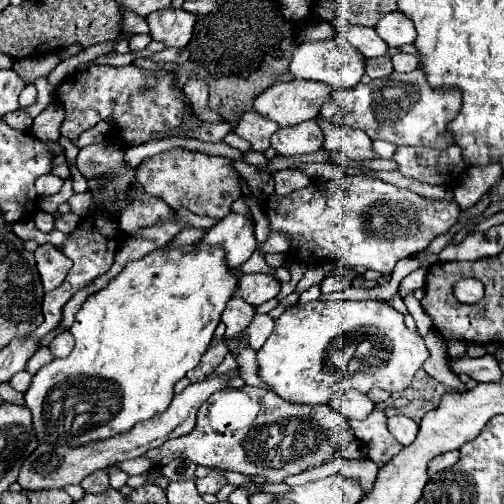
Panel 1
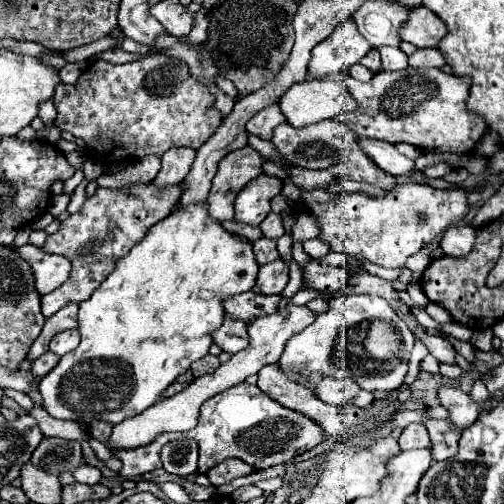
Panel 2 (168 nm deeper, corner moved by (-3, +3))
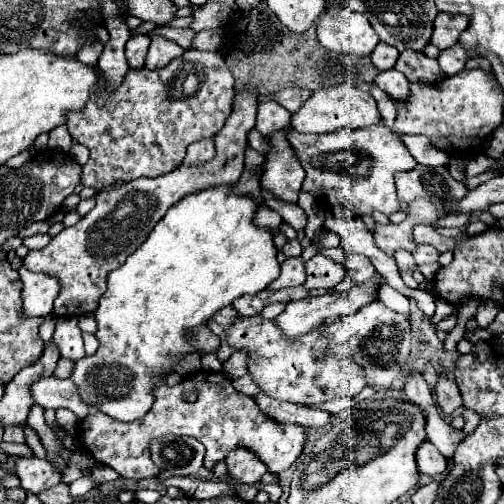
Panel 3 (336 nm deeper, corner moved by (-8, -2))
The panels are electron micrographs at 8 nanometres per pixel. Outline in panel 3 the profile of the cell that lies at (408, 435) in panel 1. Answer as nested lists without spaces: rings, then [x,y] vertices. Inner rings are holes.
[[[424,441],[416,451],[416,463],[418,463],[420,473],[426,473],[426,475],[434,477],[434,475],[438,475],[446,469],[448,459],[444,459],[440,455],[440,451],[430,441]]]

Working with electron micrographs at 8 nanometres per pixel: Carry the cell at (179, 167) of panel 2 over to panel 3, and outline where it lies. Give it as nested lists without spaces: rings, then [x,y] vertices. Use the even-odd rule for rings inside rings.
[[[202,139],[202,141],[192,143],[186,149],[186,157],[184,157],[182,165],[198,167],[202,163],[208,163],[212,157],[214,157],[214,141],[212,139]]]

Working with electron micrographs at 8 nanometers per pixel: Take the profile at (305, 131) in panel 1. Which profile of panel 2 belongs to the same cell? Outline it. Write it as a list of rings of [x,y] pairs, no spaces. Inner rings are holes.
[[[323,120],[319,124],[313,126],[305,126],[305,128],[291,128],[287,122],[279,124],[273,132],[273,140],[271,140],[277,148],[277,152],[281,154],[281,158],[285,158],[289,164],[297,166],[297,168],[309,168],[309,170],[323,170],[335,164],[345,164],[349,170],[349,178],[357,180],[357,182],[369,182],[369,184],[377,184],[379,188],[393,188],[397,184],[397,178],[383,172],[379,166],[375,166],[375,162],[371,162],[371,158],[367,158],[365,152],[359,150],[357,146],[357,134],[349,130],[349,126],[345,126],[339,120]]]

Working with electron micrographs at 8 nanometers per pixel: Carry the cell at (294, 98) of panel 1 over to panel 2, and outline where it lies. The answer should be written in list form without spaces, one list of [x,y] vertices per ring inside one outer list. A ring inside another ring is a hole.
[[[323,78],[323,80],[305,80],[299,84],[293,84],[279,100],[279,106],[291,126],[303,128],[303,126],[327,120],[327,118],[337,118],[339,114],[345,114],[345,112],[353,112],[359,106],[359,102],[353,100],[345,84],[331,80],[331,78]]]

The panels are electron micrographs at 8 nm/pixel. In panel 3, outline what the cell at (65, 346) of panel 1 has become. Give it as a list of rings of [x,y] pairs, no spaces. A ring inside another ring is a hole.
[[[58,317],[56,331],[54,331],[54,343],[62,357],[66,359],[80,359],[84,357],[84,343],[78,327],[76,317]]]

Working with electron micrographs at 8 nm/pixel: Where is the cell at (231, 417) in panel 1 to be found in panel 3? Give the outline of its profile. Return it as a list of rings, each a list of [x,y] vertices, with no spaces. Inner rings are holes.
[[[194,373],[186,377],[182,383],[168,387],[160,383],[156,391],[156,399],[148,415],[140,421],[120,423],[110,419],[102,411],[90,409],[88,417],[80,423],[80,445],[94,455],[102,465],[112,467],[124,479],[148,479],[160,475],[160,469],[150,459],[150,443],[162,435],[188,435],[198,439],[206,447],[206,469],[212,471],[214,465],[238,447],[254,453],[268,467],[270,473],[286,471],[302,453],[306,443],[306,429],[296,423],[280,423],[268,417],[252,397],[236,391],[232,381],[224,373]],[[195,390],[198,403],[190,403],[184,399],[186,392]]]

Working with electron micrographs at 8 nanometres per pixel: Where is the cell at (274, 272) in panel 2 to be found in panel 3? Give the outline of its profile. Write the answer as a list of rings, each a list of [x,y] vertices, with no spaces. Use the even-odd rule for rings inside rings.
[[[294,257],[294,259],[286,259],[282,265],[280,265],[280,275],[276,281],[270,283],[270,291],[278,291],[278,289],[284,289],[284,287],[296,287],[296,285],[302,285],[304,283],[304,261],[300,257]]]

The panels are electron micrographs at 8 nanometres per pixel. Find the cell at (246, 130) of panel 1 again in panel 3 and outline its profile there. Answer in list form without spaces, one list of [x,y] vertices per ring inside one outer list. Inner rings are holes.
[[[274,101],[260,103],[256,115],[256,129],[262,133],[262,137],[270,139],[274,133],[290,127],[290,115],[292,115],[290,111],[286,111],[282,105]]]

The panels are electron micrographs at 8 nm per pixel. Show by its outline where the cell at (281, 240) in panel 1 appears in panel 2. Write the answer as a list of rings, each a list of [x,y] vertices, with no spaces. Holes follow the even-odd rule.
[[[301,212],[299,214],[299,220],[295,222],[295,226],[293,226],[293,234],[291,234],[291,238],[297,242],[305,242],[305,240],[309,240],[309,238],[317,238],[321,234],[321,230],[319,230],[319,224],[317,224],[317,218],[313,216],[313,214],[309,214],[309,212]]]

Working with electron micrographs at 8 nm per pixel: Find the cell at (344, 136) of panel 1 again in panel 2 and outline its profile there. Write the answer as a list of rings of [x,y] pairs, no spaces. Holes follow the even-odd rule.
[[[359,138],[357,144],[361,146],[361,150],[367,150],[367,154],[375,160],[377,166],[381,166],[383,170],[391,172],[393,176],[407,176],[407,174],[411,174],[411,172],[417,170],[413,160],[409,160],[407,156],[403,156],[401,152],[397,152],[397,148],[391,146],[391,144],[387,144],[387,142]]]

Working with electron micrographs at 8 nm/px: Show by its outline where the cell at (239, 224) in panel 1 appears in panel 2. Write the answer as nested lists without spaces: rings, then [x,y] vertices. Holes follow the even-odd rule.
[[[269,174],[253,178],[235,200],[235,220],[259,226],[271,212],[271,200],[281,194],[283,180]]]

